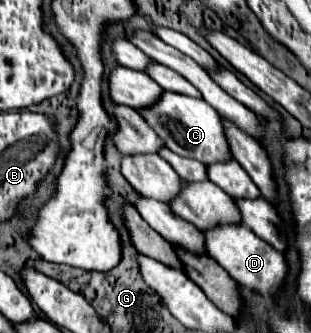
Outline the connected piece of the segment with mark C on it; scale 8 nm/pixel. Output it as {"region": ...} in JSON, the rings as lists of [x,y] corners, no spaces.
{"region":[[[163,91],[153,105],[141,107],[137,111],[149,123],[149,127],[153,127],[153,131],[161,137],[165,147],[169,147],[177,155],[199,159],[205,165],[225,161],[231,157],[229,147],[225,145],[225,135],[221,131],[219,113],[209,103],[205,103],[205,99]]]}

